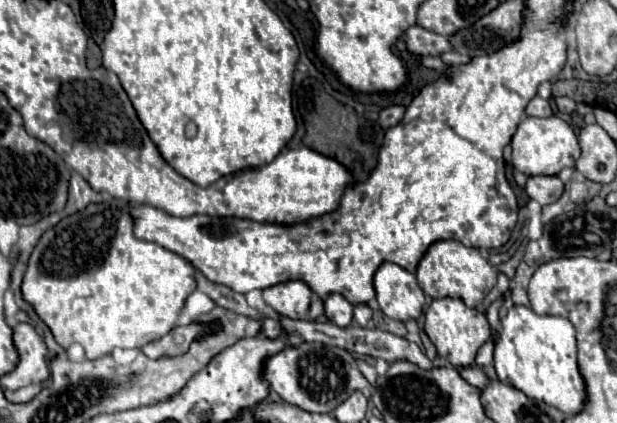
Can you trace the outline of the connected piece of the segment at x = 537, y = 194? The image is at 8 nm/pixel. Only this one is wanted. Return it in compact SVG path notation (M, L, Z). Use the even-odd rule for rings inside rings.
M537 175L537 177L529 177L525 191L531 199L539 201L541 205L549 205L555 203L561 193L563 193L565 185L557 175Z

